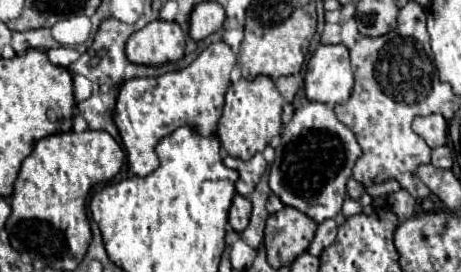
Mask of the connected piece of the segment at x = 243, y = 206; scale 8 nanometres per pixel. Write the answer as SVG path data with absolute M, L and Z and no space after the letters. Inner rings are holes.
M236 194L232 200L232 206L230 206L230 216L228 216L230 226L236 232L242 232L250 222L250 214L252 214L252 202L248 198Z

